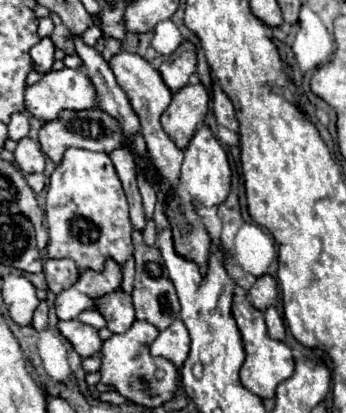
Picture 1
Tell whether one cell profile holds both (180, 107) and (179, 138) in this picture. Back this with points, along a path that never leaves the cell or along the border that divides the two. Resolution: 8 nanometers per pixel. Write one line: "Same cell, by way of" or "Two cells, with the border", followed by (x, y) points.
Same cell, by way of (173, 123)

